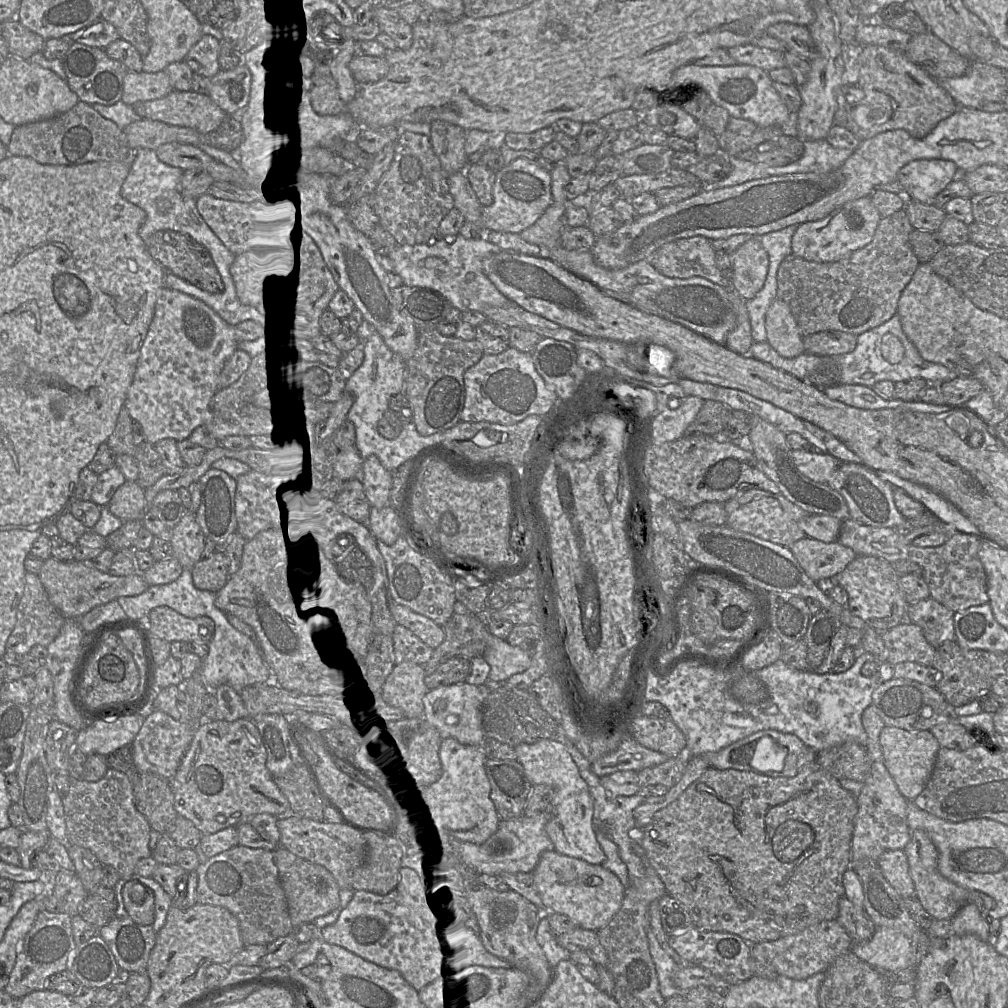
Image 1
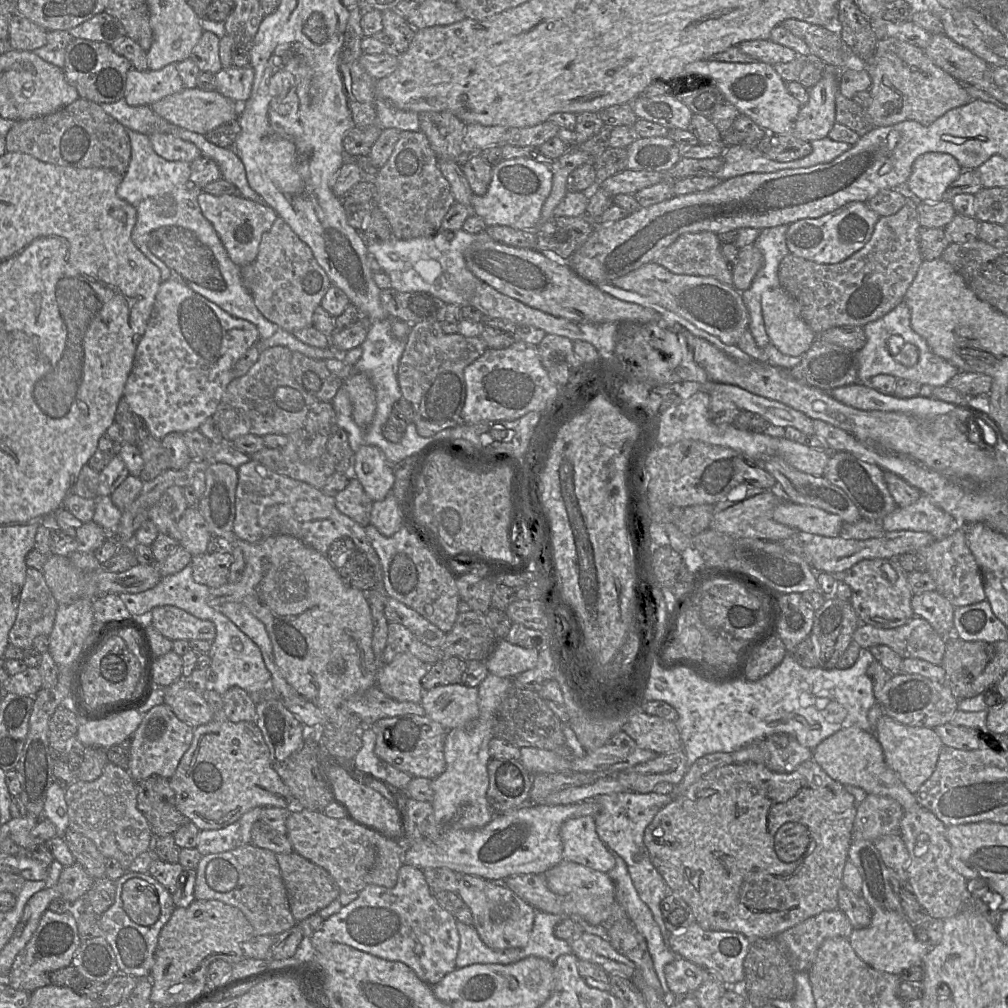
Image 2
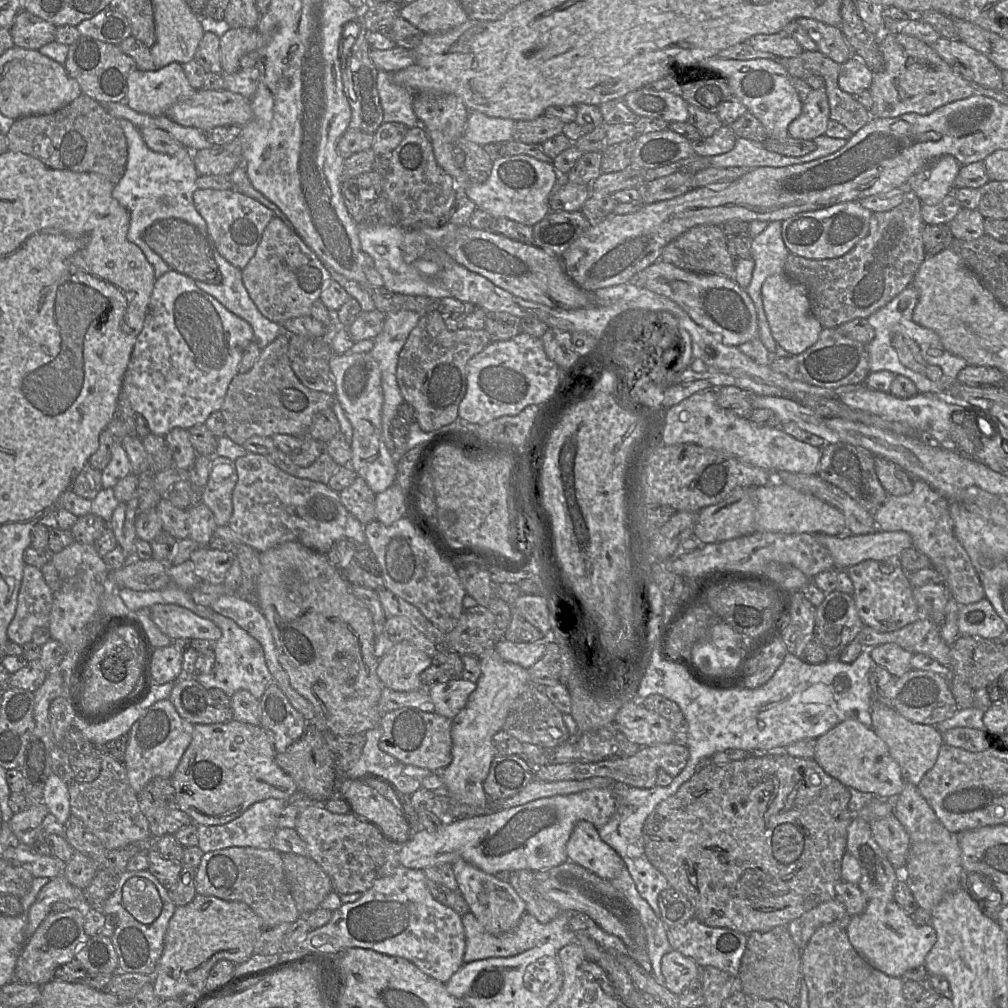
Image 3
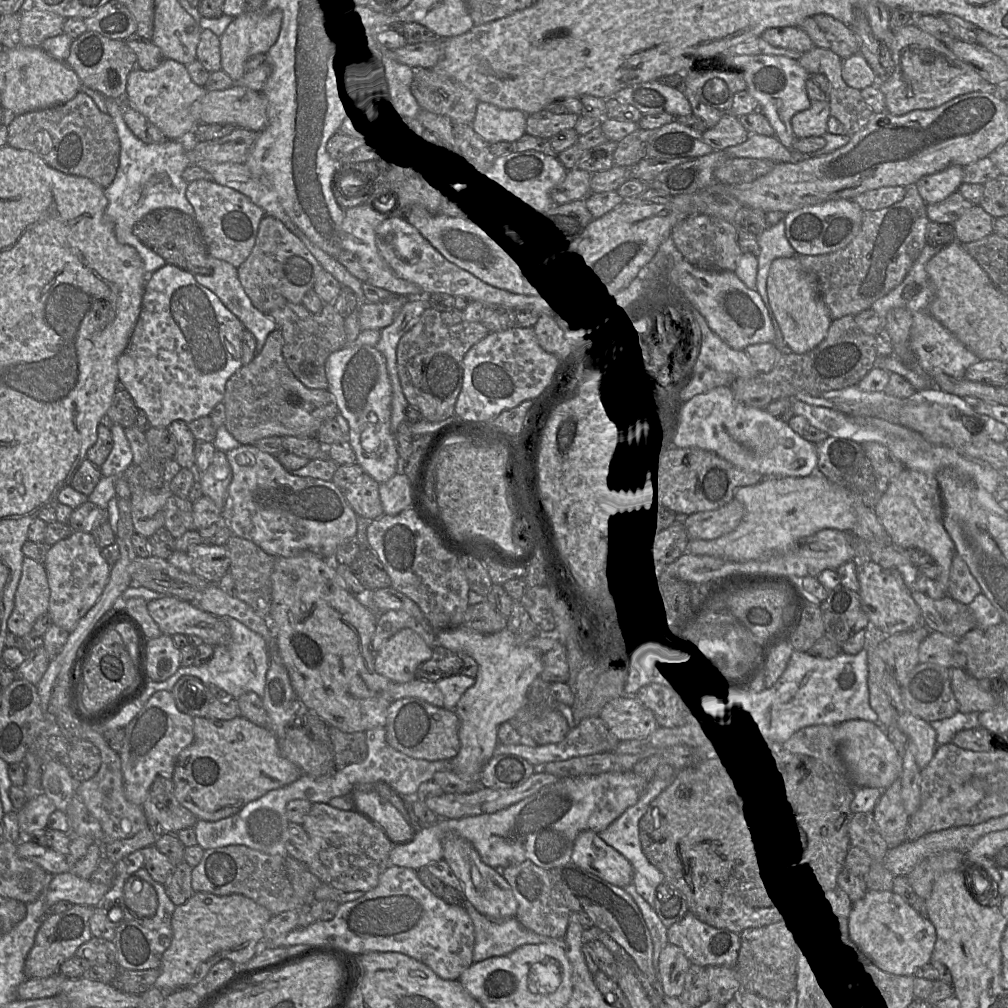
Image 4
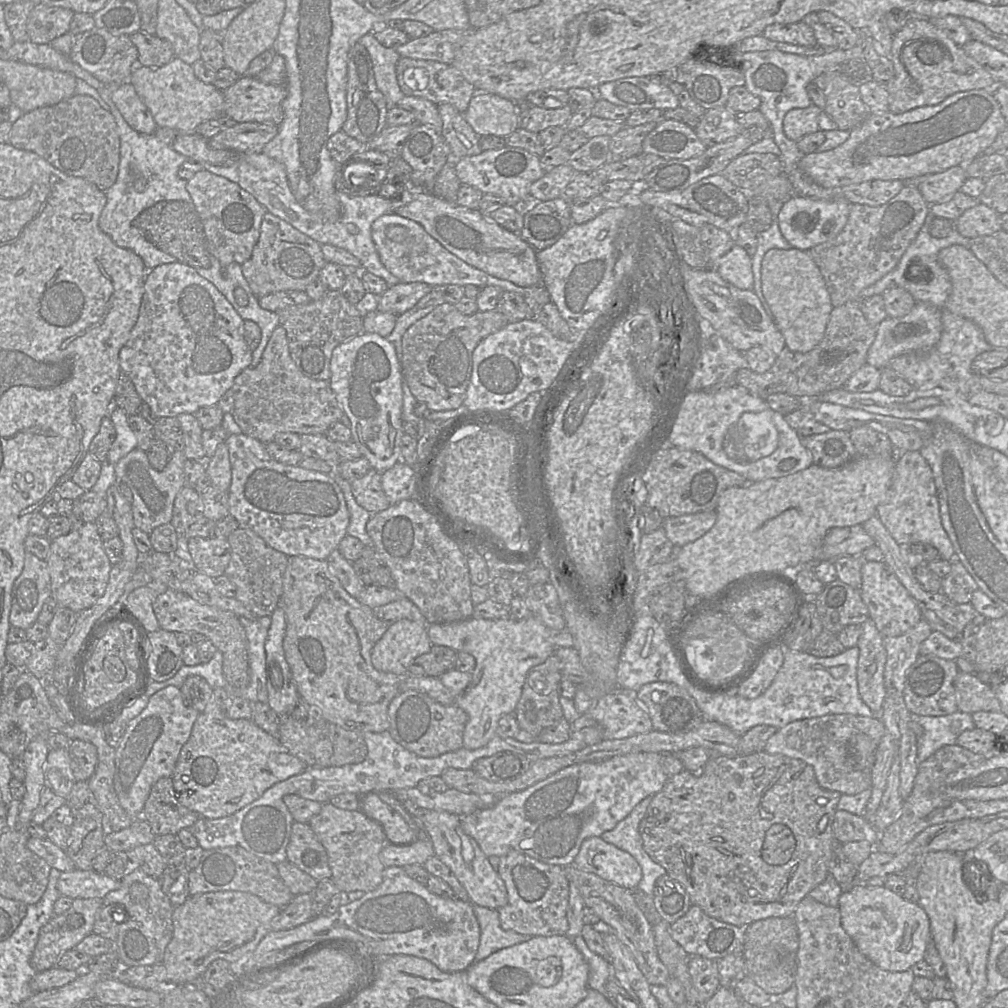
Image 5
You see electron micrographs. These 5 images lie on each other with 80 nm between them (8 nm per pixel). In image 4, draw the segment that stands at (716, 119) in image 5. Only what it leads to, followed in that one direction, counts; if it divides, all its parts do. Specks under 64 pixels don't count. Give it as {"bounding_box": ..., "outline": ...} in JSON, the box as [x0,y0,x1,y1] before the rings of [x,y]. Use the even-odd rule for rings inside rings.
{"bounding_box":[700,113,748,150],"outline":[[[723,113],[719,122],[712,127],[708,127],[701,134],[700,139],[713,150],[724,150],[727,147],[741,144],[747,137],[748,132],[740,124],[737,116]]]}

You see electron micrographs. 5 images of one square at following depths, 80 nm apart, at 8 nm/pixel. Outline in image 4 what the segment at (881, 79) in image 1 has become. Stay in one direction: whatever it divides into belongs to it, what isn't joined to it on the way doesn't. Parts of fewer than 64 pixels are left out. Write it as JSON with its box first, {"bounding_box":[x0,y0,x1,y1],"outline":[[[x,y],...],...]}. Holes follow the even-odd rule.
{"bounding_box":[877,22,988,115],"outline":[[[912,22],[894,30],[890,51],[894,62],[894,71],[887,80],[877,83],[885,96],[886,111],[892,115],[936,108],[955,97],[983,89],[988,83],[971,65],[960,60],[946,44],[921,30]]]}

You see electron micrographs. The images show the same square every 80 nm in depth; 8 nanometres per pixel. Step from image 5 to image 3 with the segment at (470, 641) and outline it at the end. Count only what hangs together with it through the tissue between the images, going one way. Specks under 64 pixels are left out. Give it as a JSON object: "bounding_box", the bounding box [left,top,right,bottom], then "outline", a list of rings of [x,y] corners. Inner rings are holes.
{"bounding_box":[441,649,530,811],"outline":[[[496,649],[485,651],[478,658],[481,675],[465,707],[453,719],[452,761],[441,772],[441,778],[448,789],[450,804],[466,804],[471,807],[485,808],[485,811],[488,811],[489,798],[484,791],[483,782],[496,756],[492,738],[502,729],[510,707],[530,683],[530,679],[528,669],[503,660]]]}

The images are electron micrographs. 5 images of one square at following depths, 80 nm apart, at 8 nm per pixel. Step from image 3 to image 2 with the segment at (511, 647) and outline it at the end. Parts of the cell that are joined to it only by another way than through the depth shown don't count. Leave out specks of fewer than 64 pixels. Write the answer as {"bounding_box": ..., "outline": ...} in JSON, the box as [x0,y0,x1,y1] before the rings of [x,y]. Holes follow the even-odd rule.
{"bounding_box":[485,639,539,678],"outline":[[[496,639],[485,665],[489,673],[503,678],[514,678],[518,674],[534,668],[539,651],[523,648],[506,641]]]}

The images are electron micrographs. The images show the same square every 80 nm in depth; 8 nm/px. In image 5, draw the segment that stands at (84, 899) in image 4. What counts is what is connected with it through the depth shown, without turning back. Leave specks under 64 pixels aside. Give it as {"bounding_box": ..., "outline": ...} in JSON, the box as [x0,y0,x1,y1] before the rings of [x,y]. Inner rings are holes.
{"bounding_box":[57,869,121,898],"outline":[[[74,869],[69,872],[61,872],[57,889],[60,896],[76,898],[100,898],[110,891],[121,887],[121,881],[109,877],[105,873],[97,873],[92,869]]]}

